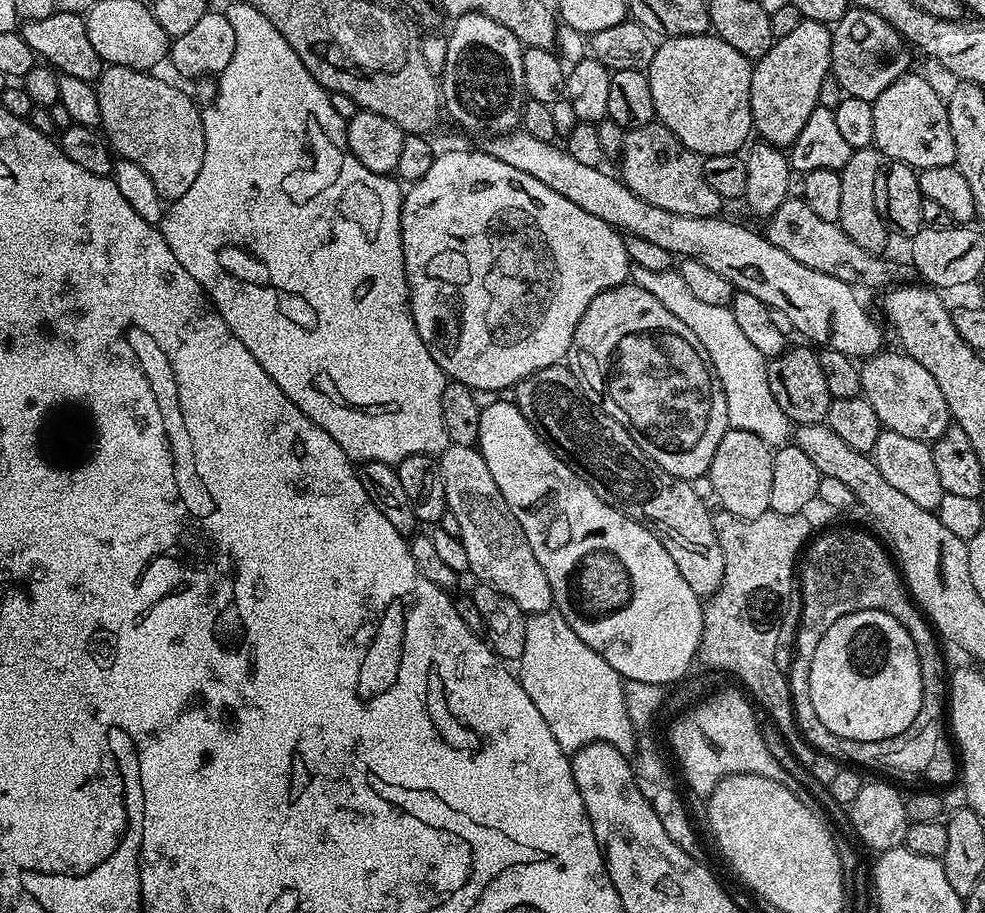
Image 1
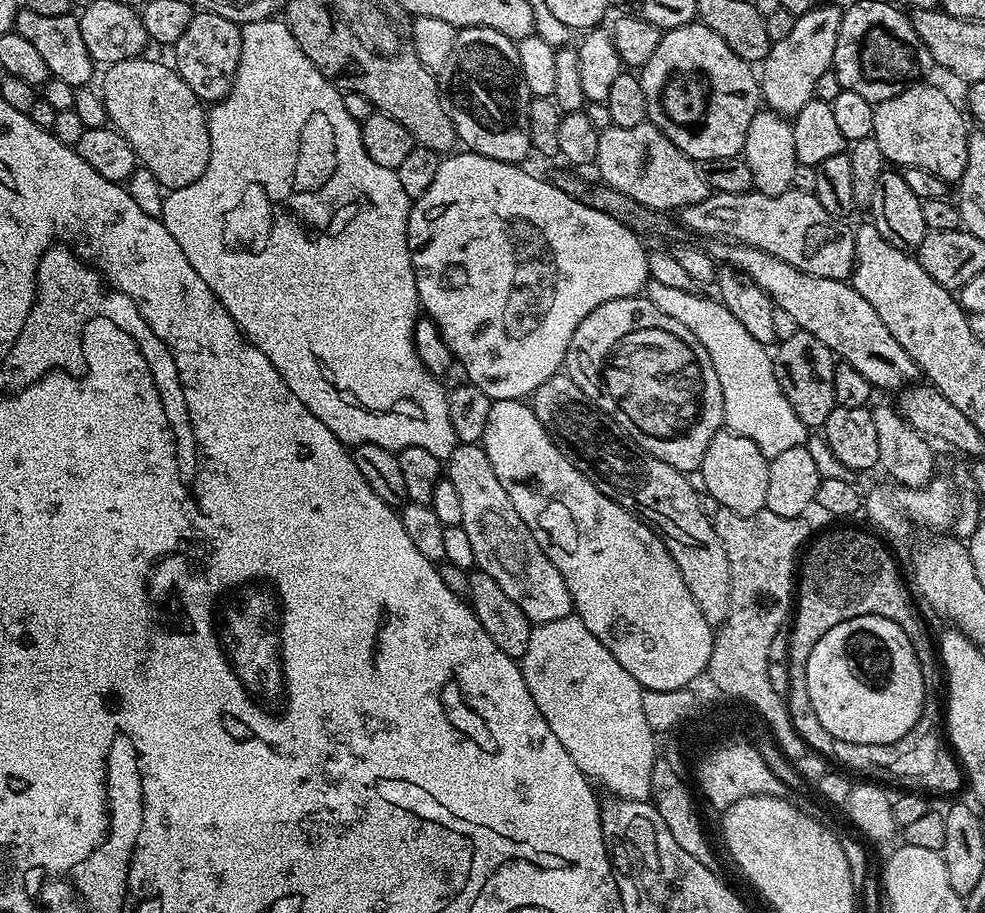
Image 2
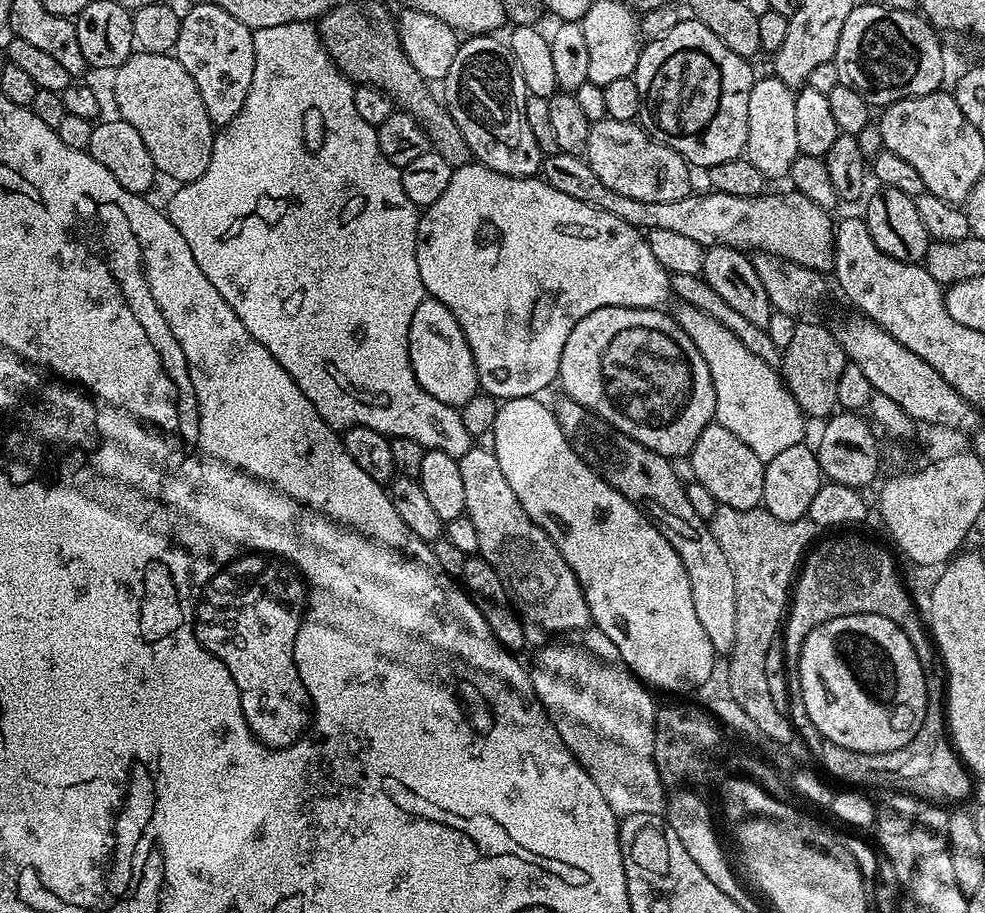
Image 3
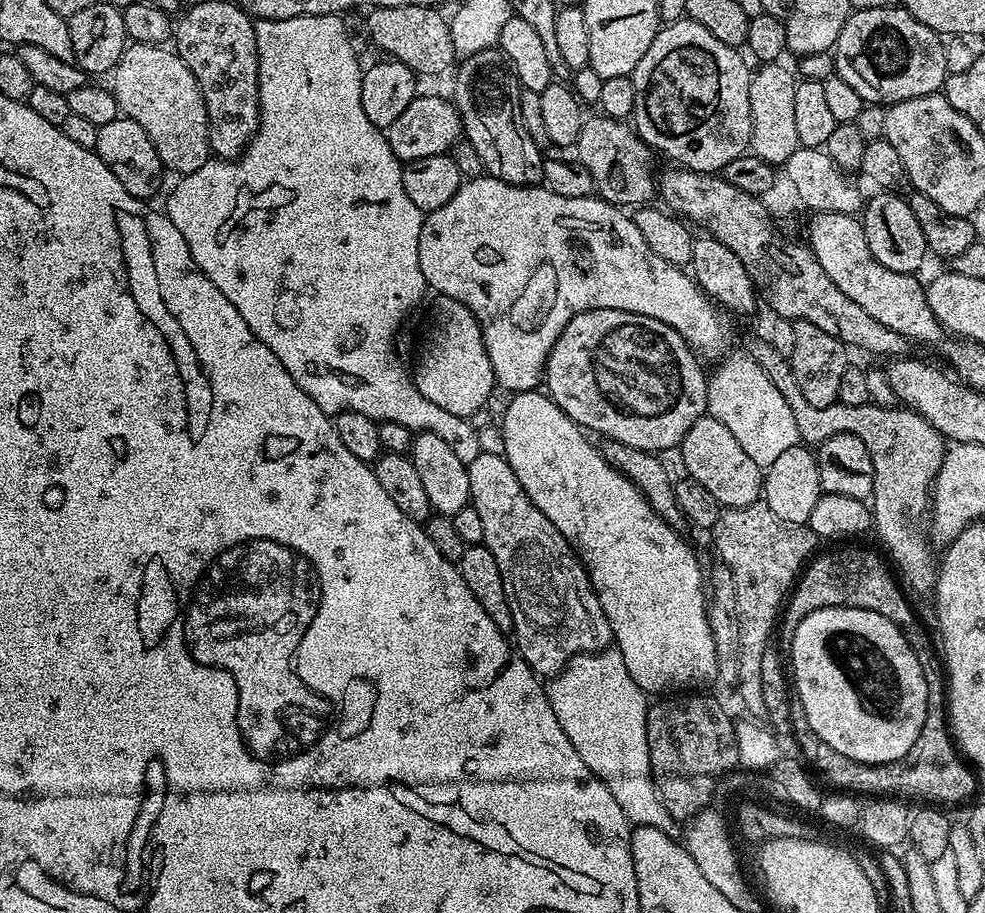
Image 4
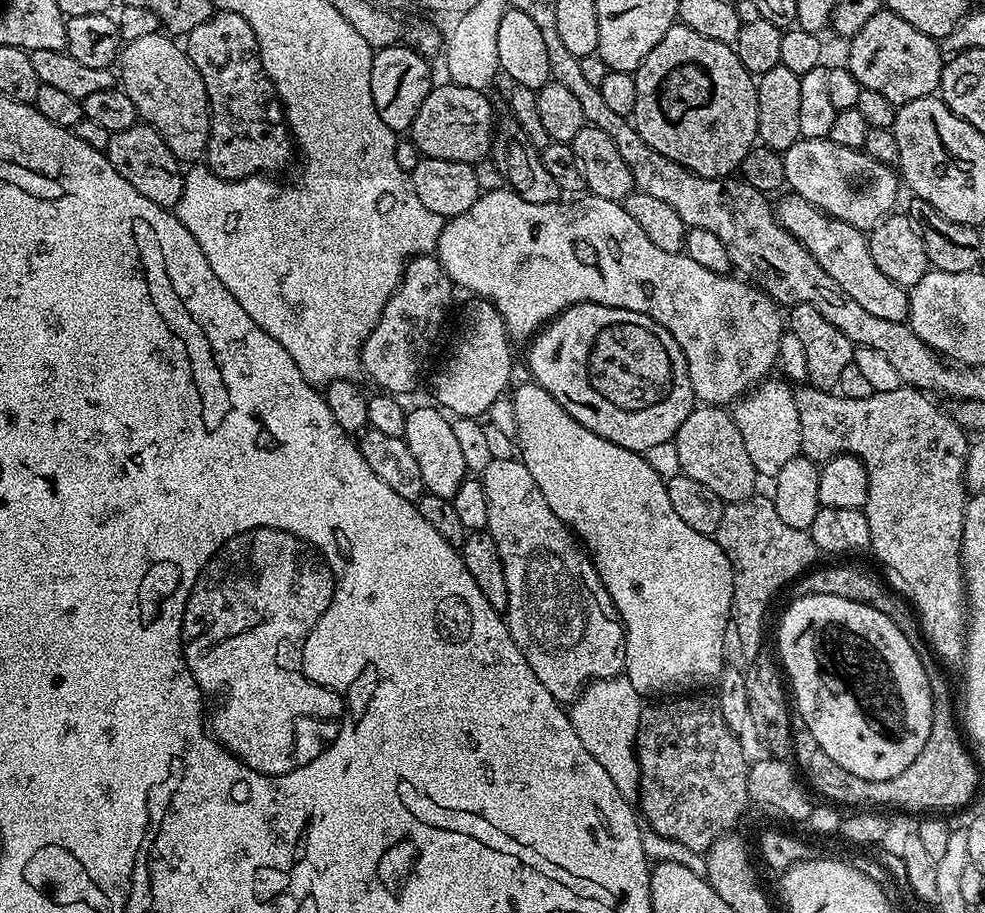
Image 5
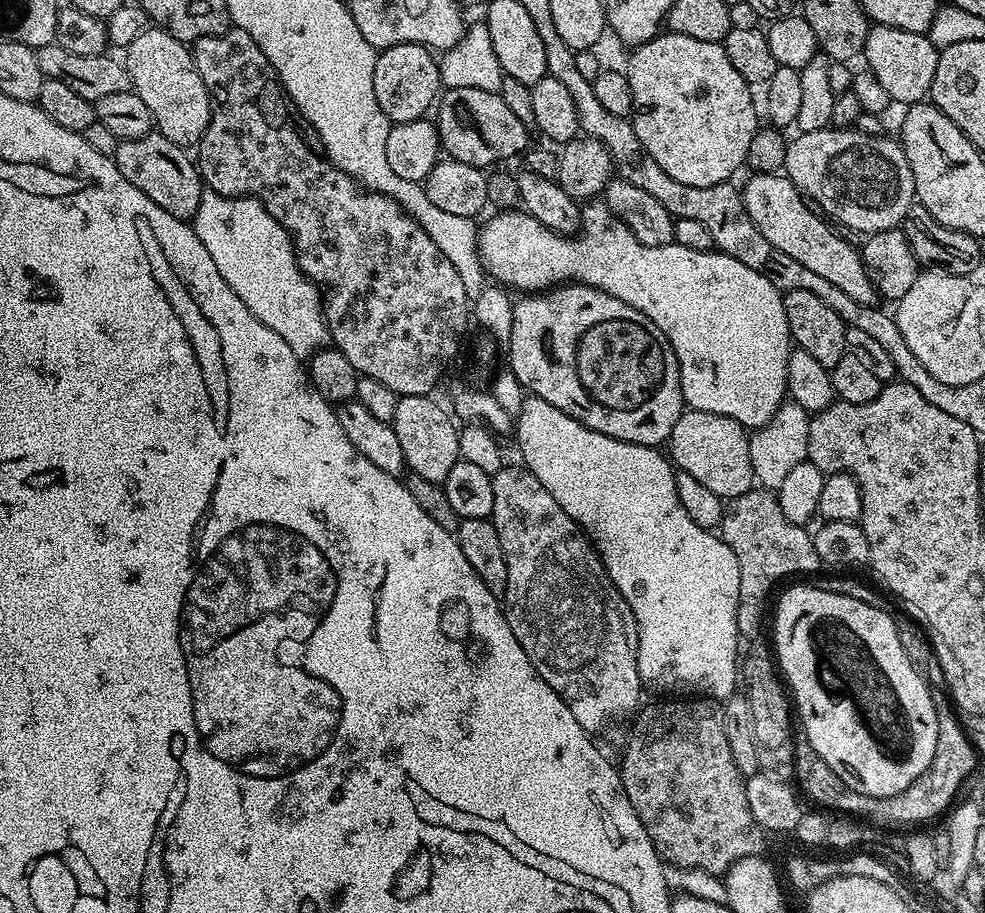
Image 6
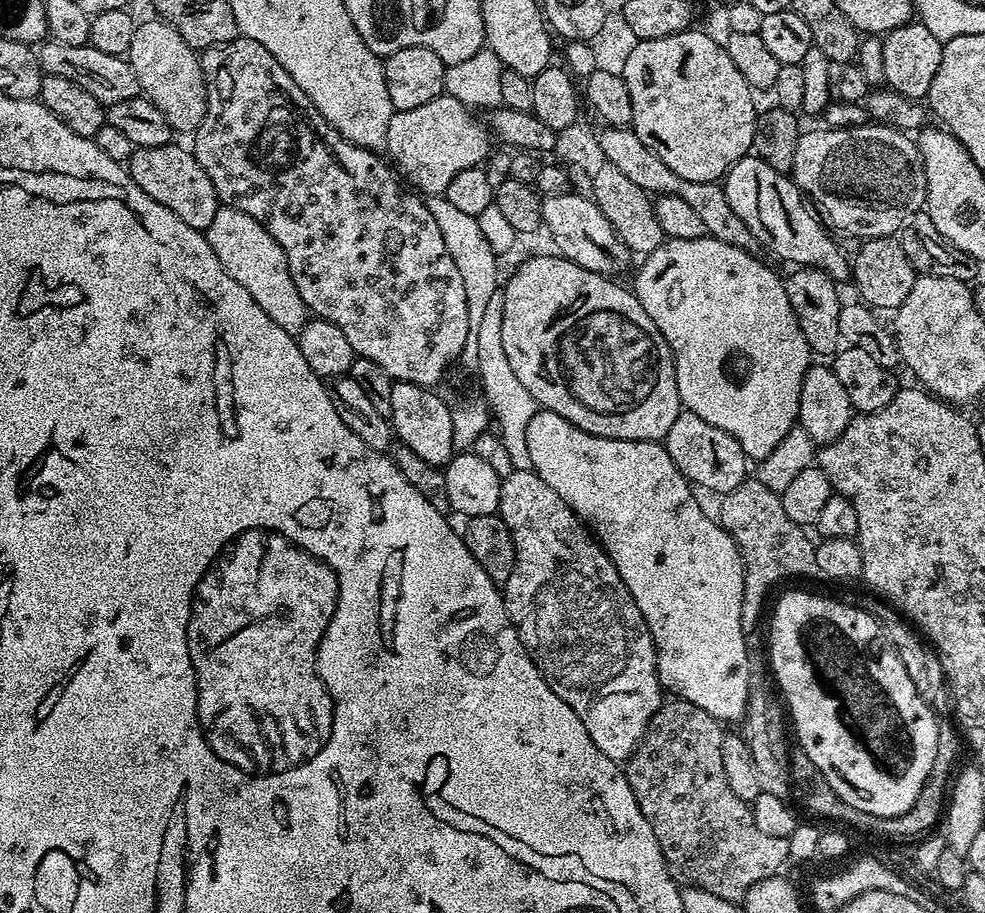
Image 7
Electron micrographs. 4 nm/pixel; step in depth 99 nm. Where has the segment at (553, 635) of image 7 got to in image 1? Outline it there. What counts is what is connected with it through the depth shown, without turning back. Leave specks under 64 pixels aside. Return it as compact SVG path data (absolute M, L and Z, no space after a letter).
M449 443L438 459L448 511L458 518L461 527L460 541L466 546L468 572L476 575L479 583L502 590L526 614L549 611L553 607L550 582L546 582L546 573L538 566L538 558L534 558L534 550L530 550L518 518L506 506L506 498L502 498L502 490L498 490L479 447Z

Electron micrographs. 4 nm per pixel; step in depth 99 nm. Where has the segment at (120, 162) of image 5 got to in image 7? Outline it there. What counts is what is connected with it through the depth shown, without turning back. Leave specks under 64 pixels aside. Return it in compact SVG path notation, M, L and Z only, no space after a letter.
M173 142L162 146L133 147L126 163L128 173L142 191L154 198L154 202L166 206L170 214L178 214L186 226L207 230L214 220L214 214L222 207L220 198L214 190L214 182L210 182L206 170L202 170L195 155L189 149L187 152L179 148L178 144Z

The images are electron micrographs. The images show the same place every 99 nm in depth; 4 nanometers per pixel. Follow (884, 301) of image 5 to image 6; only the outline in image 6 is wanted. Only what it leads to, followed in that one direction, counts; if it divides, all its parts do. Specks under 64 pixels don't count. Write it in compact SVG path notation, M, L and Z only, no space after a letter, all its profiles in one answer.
M758 172L749 177L749 180L742 184L744 205L754 226L758 226L762 238L766 238L770 246L778 246L782 254L790 254L790 258L802 262L802 266L826 278L826 282L834 282L834 286L838 286L838 290L845 294L850 294L854 302L875 305L878 293L857 245L855 248L850 241L843 240L835 232L837 229L823 215L813 211L809 201L793 186L787 175Z

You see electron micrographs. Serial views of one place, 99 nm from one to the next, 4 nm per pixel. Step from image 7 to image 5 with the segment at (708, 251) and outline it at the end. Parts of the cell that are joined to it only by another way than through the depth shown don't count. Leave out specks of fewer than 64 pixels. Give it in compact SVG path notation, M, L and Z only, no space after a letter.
M507 186L493 192L481 192L480 197L474 202L474 206L470 206L470 210L466 210L466 214L453 216L445 223L442 234L436 243L434 255L457 289L465 288L466 291L472 292L468 294L473 297L491 300L494 307L497 308L498 314L504 319L505 330L513 341L531 341L532 337L549 320L553 320L559 312L564 312L575 304L601 304L602 306L625 308L626 310L634 310L638 314L646 314L650 318L654 318L654 322L661 324L674 337L686 358L686 366L690 374L690 386L701 405L731 405L749 390L755 388L757 384L769 379L771 372L768 371L771 368L775 369L778 364L776 355L778 354L778 342L782 331L782 312L775 300L771 300L761 288L756 287L747 279L737 278L732 274L717 274L705 270L702 266L698 266L698 262L694 262L694 258L690 258L684 252L667 252L661 250L659 246L654 246L654 242L650 242L650 238L646 238L646 233L638 230L634 218L630 218L630 214L626 214L623 203L591 194L581 195L573 200L576 200L573 204L526 202L526 198L522 198Z

